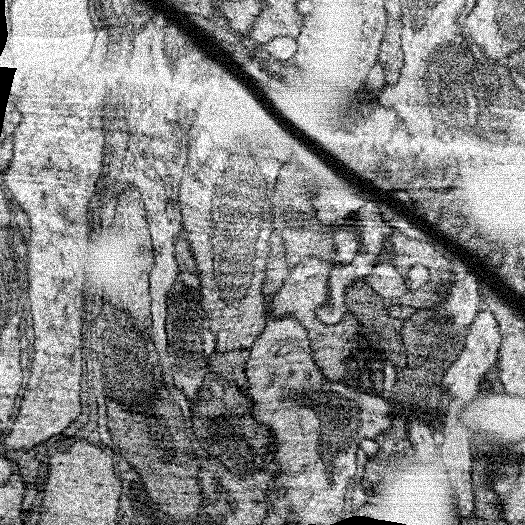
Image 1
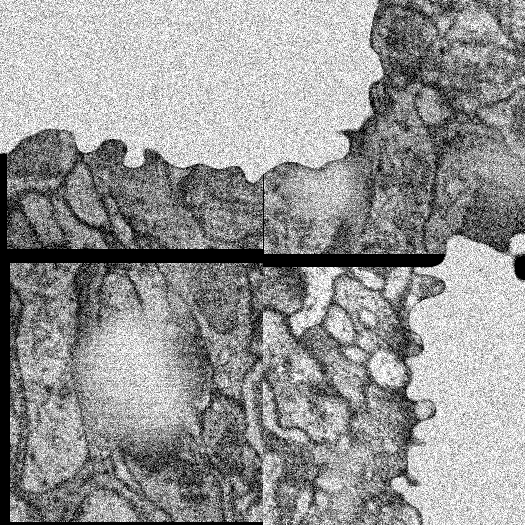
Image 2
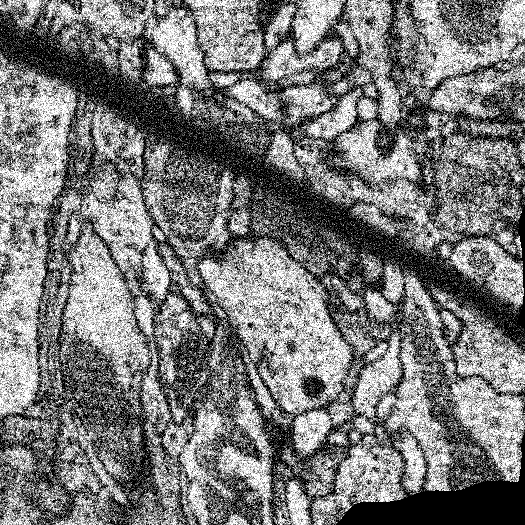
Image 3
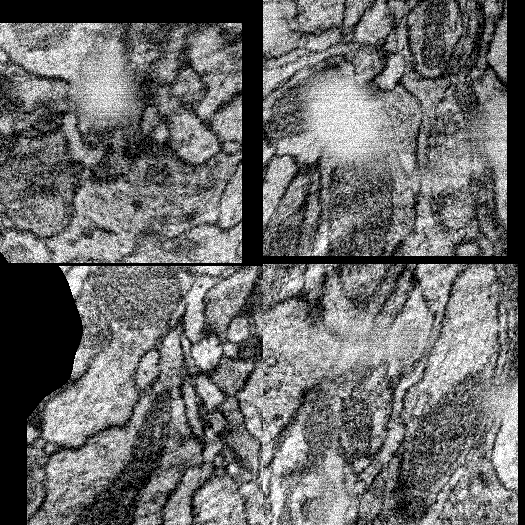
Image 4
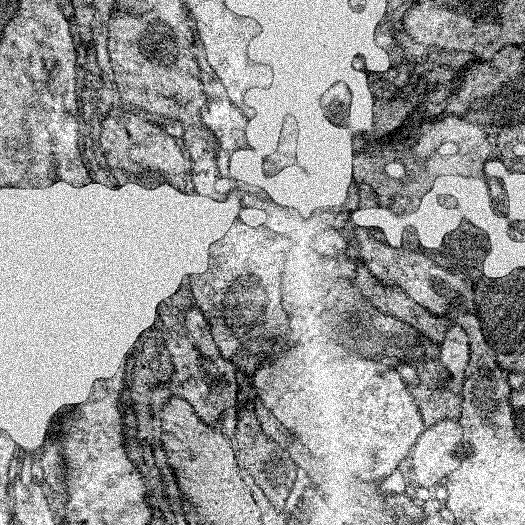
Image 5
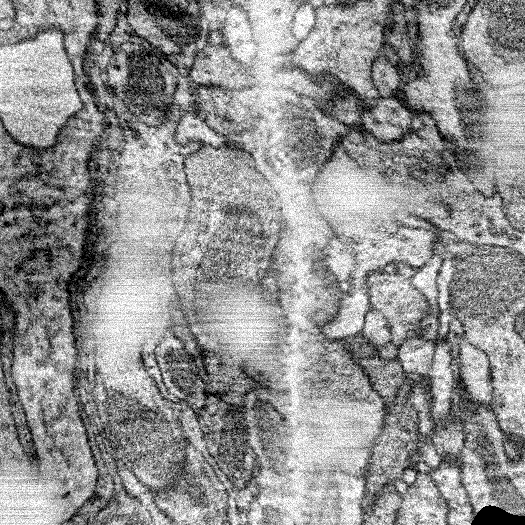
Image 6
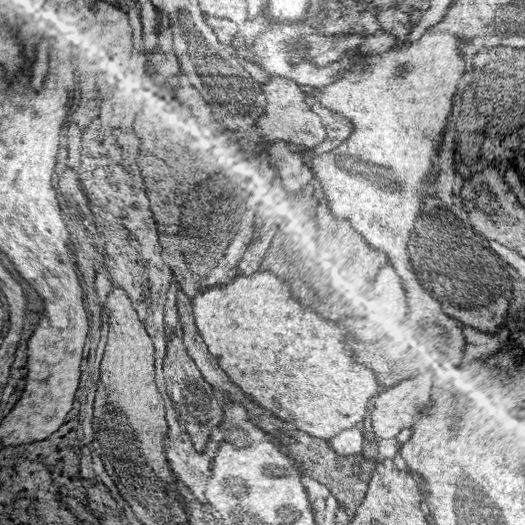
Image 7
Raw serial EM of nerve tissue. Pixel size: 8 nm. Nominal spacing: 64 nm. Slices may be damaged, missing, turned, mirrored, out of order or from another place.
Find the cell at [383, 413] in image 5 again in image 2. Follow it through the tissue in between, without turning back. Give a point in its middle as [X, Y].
[263, 342]

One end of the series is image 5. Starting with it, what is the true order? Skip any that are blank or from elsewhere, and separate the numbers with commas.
5, 7, 3, 4, 6, 2, 1

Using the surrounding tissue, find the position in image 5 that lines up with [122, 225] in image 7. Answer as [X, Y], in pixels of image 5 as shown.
[180, 331]

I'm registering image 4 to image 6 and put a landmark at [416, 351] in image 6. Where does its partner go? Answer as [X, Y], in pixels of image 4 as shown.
[207, 352]

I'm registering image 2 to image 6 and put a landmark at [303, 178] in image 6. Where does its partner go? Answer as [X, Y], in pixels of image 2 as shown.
[47, 188]

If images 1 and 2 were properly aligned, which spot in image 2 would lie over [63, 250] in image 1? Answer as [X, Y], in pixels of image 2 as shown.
[50, 315]

